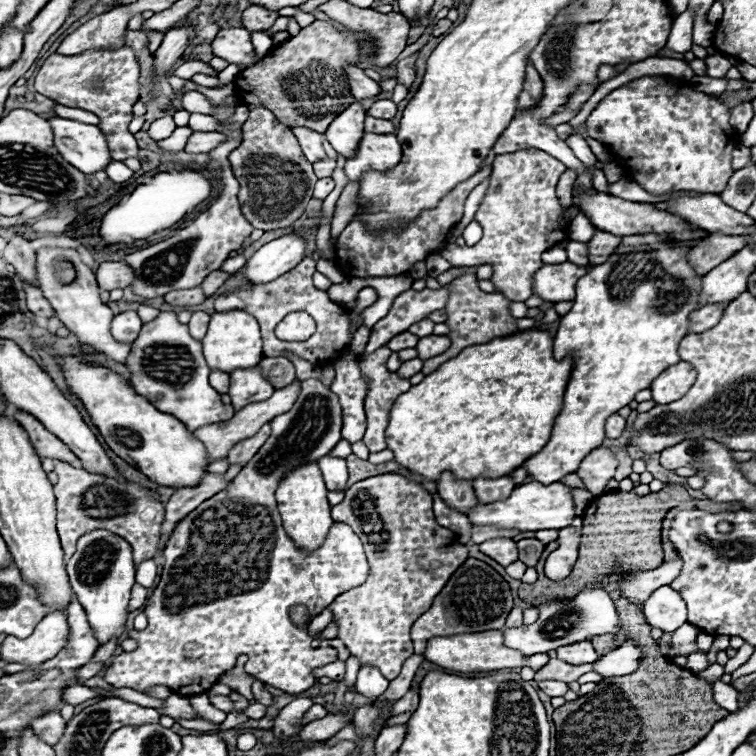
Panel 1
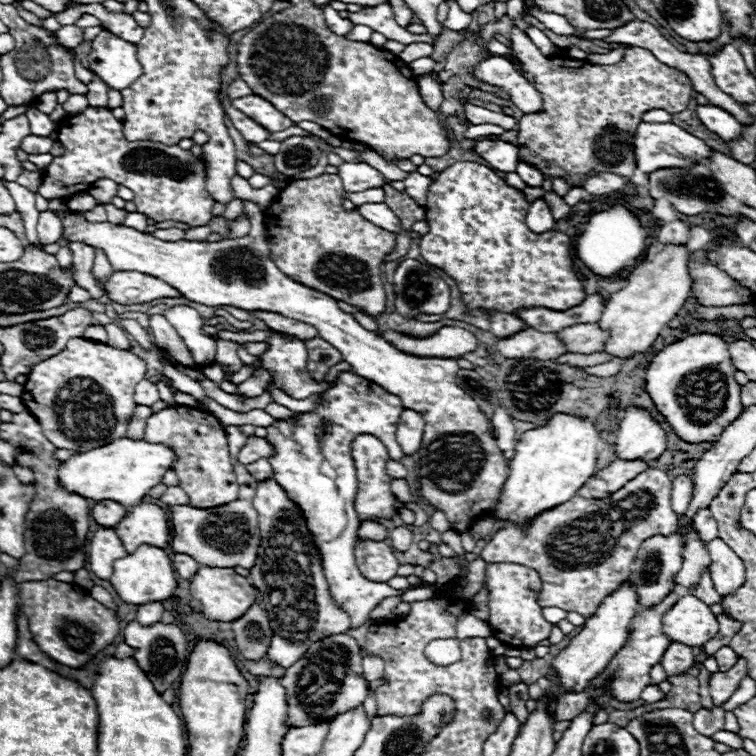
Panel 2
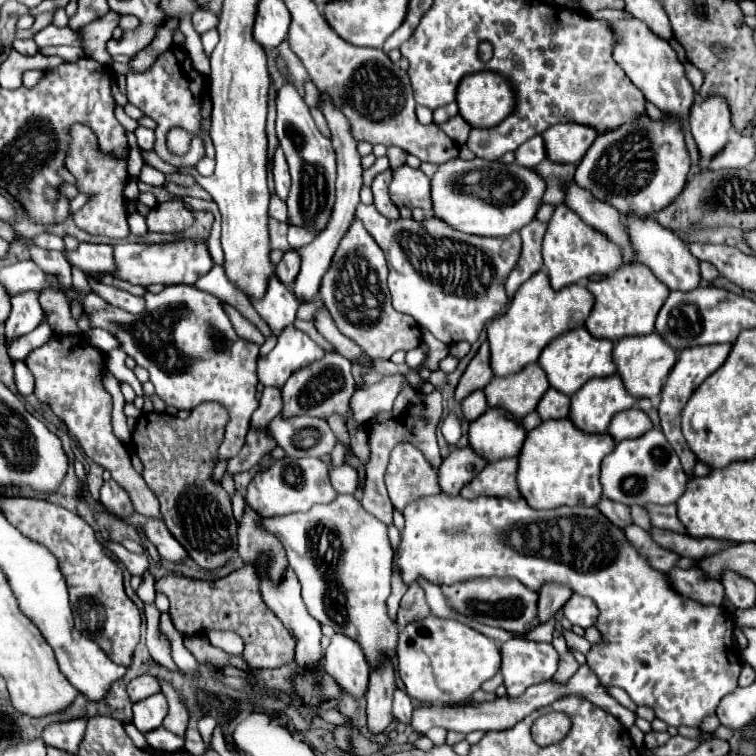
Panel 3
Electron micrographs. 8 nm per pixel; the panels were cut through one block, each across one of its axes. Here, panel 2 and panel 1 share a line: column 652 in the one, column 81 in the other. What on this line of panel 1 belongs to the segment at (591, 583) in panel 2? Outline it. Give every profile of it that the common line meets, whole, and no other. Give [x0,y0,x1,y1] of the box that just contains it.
[54,460,164,564]

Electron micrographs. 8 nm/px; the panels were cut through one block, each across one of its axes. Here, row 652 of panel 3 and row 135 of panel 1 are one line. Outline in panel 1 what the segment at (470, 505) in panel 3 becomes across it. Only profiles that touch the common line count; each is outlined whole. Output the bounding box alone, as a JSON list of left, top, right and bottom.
[586,76,738,196]

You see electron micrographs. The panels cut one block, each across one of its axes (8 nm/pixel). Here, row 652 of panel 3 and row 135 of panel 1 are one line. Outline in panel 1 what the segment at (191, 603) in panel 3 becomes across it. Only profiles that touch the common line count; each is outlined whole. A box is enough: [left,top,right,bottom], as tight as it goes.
[228,106,318,230]

